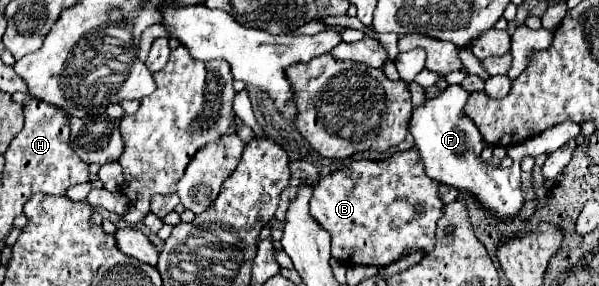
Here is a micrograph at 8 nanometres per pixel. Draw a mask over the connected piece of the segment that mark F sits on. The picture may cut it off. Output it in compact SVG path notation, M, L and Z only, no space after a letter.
M461 84L447 86L447 90L443 90L439 96L427 98L421 106L413 108L413 114L409 120L409 132L415 138L415 148L425 164L427 176L431 176L437 182L449 184L453 188L473 192L477 196L477 200L485 208L489 208L495 216L511 218L519 212L519 208L523 204L519 160L523 156L538 156L546 152L549 155L555 150L559 150L563 146L563 134L565 134L565 142L569 142L581 132L581 126L575 126L573 122L563 122L563 124L553 126L551 130L545 130L537 137L525 140L523 144L508 146L507 148L511 149L507 149L507 155L512 158L513 165L511 168L503 170L503 168L491 166L479 158L486 143L483 141L483 136L479 134L477 126L463 112L467 98L469 98L469 92Z

